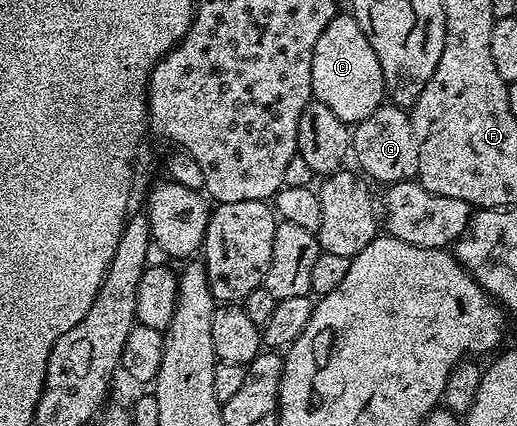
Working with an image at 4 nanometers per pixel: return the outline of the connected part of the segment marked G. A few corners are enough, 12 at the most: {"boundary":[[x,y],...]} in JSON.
{"boundary":[[382,102],[353,124],[357,170],[383,185],[417,180],[407,108]]}

